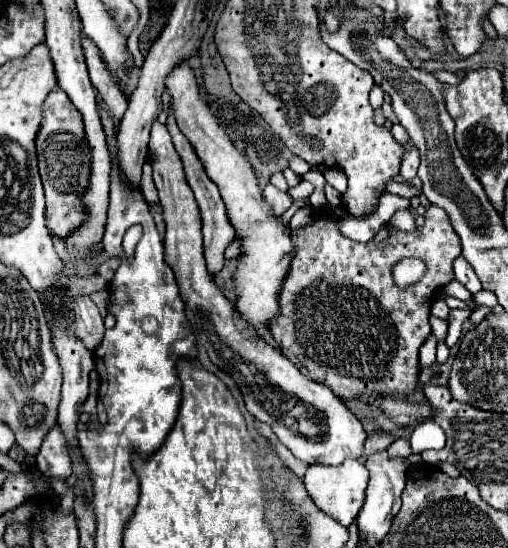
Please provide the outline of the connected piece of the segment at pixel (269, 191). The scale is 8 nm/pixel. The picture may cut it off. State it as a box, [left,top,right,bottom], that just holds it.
[264,185,292,213]

